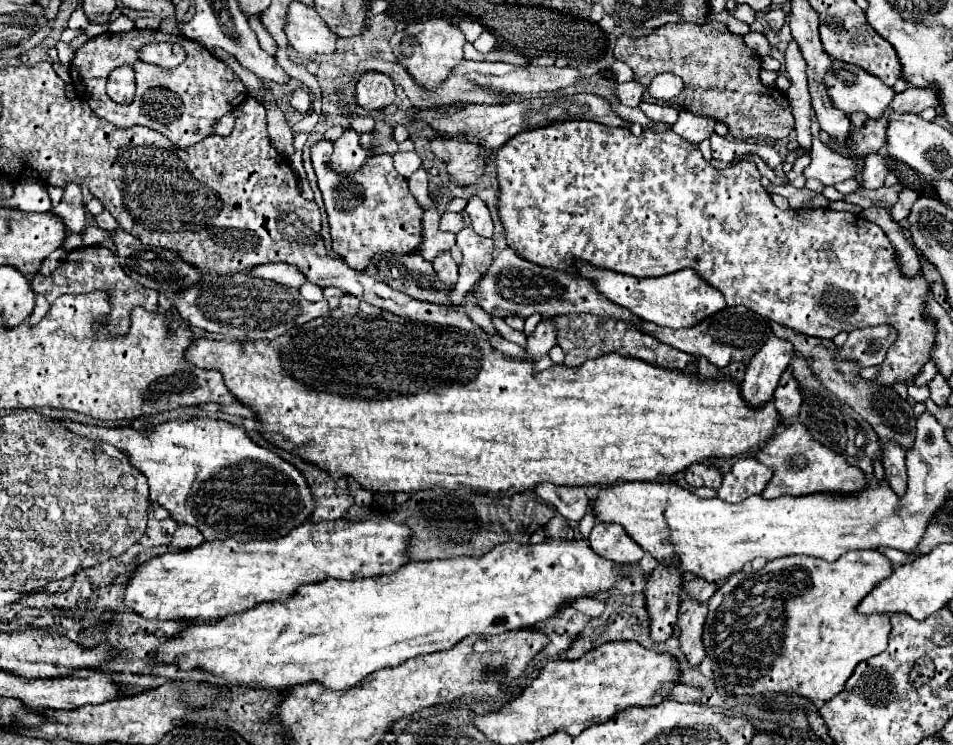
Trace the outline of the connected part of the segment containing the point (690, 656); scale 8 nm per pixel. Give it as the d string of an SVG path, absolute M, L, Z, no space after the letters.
M684 595L678 611L678 629L680 629L682 651L692 667L698 667L706 657L704 643L702 643L706 615L708 615L706 603L698 603L694 597Z

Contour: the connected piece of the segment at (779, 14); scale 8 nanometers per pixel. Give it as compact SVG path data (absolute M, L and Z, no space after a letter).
M770 9L770 11L764 15L764 19L768 21L768 25L770 25L772 29L780 29L780 27L784 25L784 17L786 17L786 13L784 13L782 9Z

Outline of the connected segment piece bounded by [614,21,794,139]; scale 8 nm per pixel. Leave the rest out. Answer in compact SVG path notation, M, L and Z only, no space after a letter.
M722 21L698 23L670 23L648 37L620 35L614 45L614 57L628 63L634 79L644 87L658 73L674 73L682 77L684 91L680 97L666 101L666 105L680 105L682 109L710 117L730 127L736 139L770 137L784 139L794 131L792 107L788 97L776 87L766 87L760 81L760 57Z

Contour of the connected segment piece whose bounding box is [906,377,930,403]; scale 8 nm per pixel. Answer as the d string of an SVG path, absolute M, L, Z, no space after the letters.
M911 377L906 380L906 384L909 396L912 397L916 402L923 403L930 397L929 388L927 385L917 387L914 385L913 378Z

